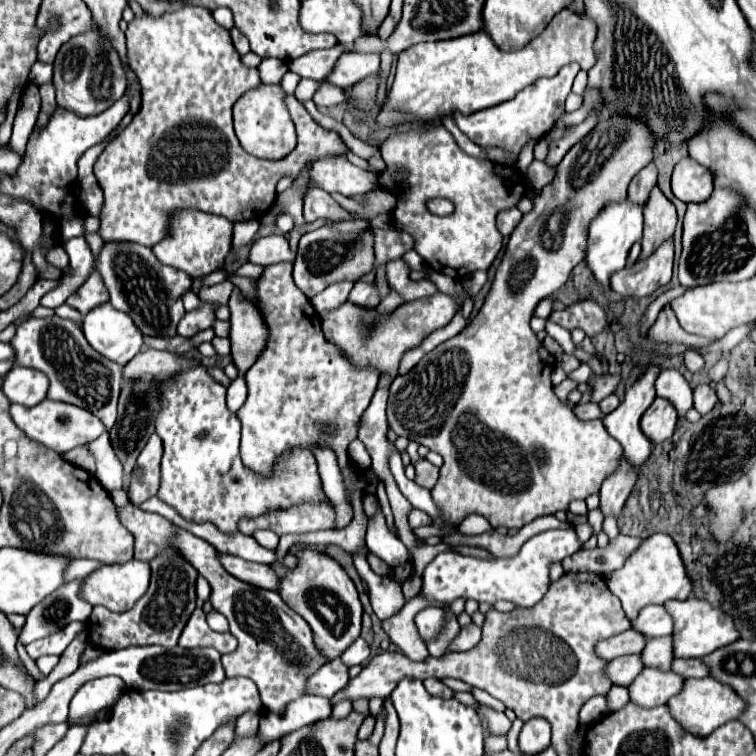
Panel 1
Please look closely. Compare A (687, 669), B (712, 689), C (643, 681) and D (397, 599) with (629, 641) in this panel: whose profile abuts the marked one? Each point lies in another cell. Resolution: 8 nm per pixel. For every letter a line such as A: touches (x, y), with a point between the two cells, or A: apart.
A: apart
B: apart
C: apart
D: apart

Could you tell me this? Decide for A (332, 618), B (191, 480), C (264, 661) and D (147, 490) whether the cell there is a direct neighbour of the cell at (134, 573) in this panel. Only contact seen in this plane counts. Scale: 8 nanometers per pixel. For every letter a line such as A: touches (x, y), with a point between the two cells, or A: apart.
A: apart
B: apart
C: touches (141, 560)
D: apart

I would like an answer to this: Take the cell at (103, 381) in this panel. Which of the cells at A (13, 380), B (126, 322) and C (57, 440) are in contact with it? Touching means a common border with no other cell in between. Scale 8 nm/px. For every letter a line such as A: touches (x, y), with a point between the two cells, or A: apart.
A: touches (39, 371)
B: touches (98, 351)
C: touches (82, 408)

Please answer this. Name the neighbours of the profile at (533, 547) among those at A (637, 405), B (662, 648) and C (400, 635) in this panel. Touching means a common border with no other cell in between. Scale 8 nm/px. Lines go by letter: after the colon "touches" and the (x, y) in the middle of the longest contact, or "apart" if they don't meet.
A: apart
B: apart
C: touches (425, 599)

